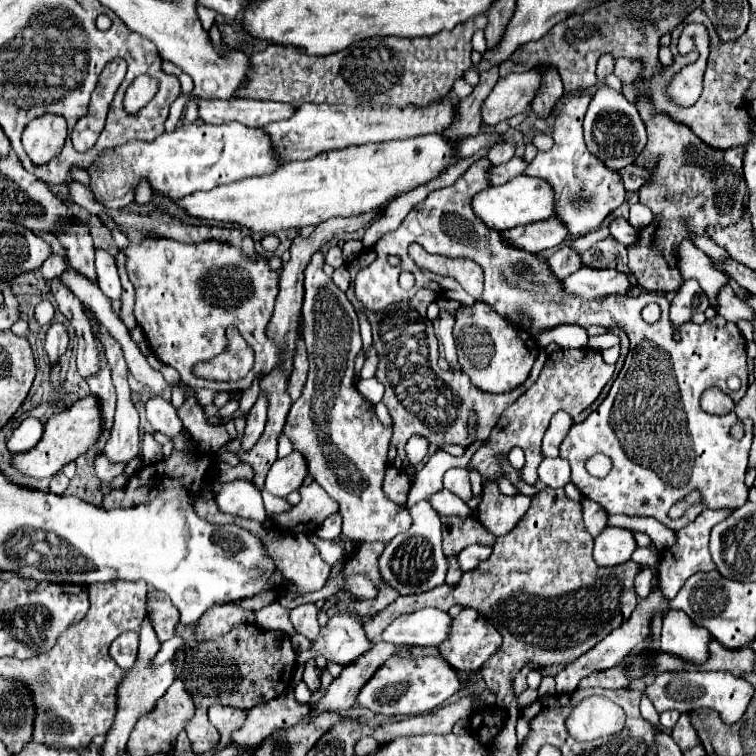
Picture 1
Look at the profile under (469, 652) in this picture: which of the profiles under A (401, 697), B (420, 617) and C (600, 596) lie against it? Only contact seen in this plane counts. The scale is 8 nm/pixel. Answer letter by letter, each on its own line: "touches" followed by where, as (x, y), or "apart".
A: touches (448, 662)
B: touches (450, 637)
C: touches (494, 626)

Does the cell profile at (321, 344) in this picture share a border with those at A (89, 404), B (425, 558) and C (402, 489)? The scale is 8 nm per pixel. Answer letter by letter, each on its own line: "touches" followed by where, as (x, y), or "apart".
A: apart
B: touches (404, 531)
C: touches (386, 493)

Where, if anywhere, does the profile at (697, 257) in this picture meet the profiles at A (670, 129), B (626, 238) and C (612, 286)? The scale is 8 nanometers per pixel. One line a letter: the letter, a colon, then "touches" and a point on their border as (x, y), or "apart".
A: touches (678, 258)
B: apart
C: apart

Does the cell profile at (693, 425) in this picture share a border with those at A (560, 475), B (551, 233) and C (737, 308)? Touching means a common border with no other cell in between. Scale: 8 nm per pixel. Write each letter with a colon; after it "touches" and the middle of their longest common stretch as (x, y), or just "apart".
A: touches (569, 465)
B: touches (517, 246)
C: touches (726, 319)

